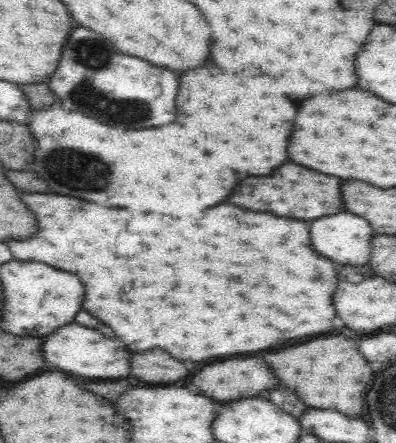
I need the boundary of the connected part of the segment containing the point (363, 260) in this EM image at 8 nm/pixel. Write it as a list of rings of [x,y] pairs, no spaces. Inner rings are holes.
[[[337,213],[337,215],[327,215],[321,219],[311,221],[309,225],[309,239],[313,249],[323,255],[329,261],[337,261],[343,265],[363,266],[367,263],[370,251],[370,239],[373,237],[372,229],[367,225],[365,219],[355,217],[351,213]]]

